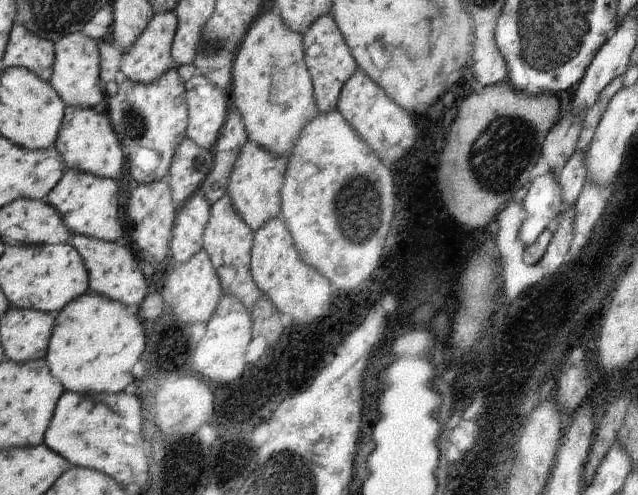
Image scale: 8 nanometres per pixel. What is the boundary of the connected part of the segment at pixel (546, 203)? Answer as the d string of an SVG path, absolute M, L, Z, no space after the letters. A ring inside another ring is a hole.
M551 171L536 176L528 185L521 200L525 218L519 225L520 243L528 247L545 229L545 226L562 210L561 187Z

